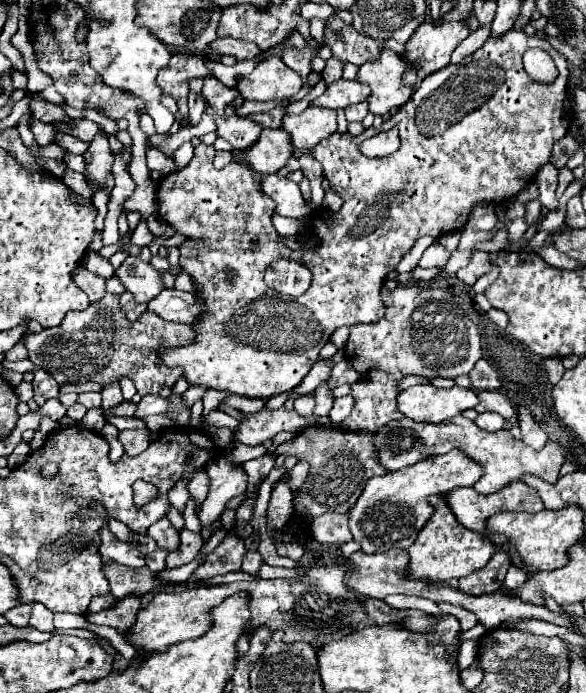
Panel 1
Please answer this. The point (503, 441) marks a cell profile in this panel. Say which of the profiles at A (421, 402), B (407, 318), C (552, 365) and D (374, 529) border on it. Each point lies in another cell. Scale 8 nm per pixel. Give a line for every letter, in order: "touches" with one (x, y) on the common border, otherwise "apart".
A: touches (432, 422)
B: touches (386, 424)
C: apart
D: touches (442, 454)

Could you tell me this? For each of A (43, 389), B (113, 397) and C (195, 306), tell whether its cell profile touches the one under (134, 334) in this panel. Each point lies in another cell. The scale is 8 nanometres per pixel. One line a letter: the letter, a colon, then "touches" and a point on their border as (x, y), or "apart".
A: touches (50, 375)
B: touches (111, 382)
C: touches (167, 320)

